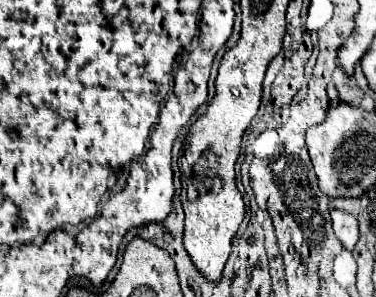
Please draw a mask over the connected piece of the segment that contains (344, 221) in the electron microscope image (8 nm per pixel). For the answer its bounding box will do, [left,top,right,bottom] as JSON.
[331,210,359,250]

